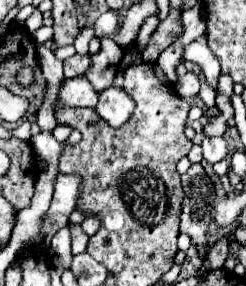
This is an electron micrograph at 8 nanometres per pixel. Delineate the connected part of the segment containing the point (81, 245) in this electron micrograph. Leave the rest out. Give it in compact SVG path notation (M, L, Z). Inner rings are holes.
M69 226L71 228L71 248L73 248L73 254L81 254L81 252L85 252L85 248L87 248L87 240L89 240L89 236L81 230L81 226Z

